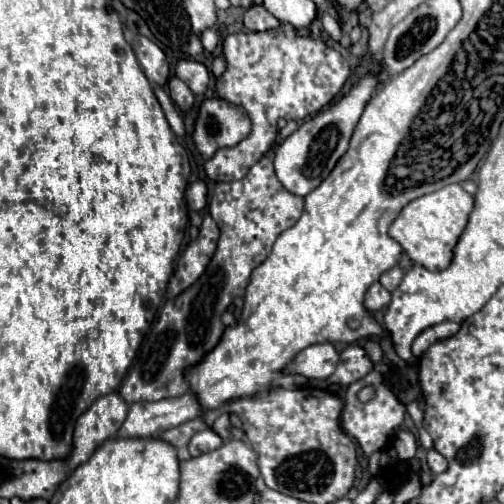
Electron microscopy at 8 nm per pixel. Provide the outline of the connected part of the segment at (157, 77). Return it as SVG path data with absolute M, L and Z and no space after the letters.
M142 35L134 37L132 49L136 51L136 57L138 57L146 77L152 83L166 85L166 81L170 77L170 67L168 67L168 61L166 61L166 55L162 53L162 49Z

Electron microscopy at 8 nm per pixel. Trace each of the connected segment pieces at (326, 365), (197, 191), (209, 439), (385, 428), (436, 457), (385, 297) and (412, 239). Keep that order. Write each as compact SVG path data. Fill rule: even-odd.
M320 343L310 345L304 351L300 351L284 369L282 373L288 375L302 375L308 379L324 381L328 379L338 363L338 351L332 343Z
M197 180L194 183L190 183L186 187L184 199L188 203L188 209L202 211L206 207L206 185L204 185L204 181Z
M204 429L200 433L196 433L190 441L190 457L196 457L196 455L202 455L202 453L208 453L208 451L214 451L216 447L220 447L222 439L212 431L212 429Z
M370 371L364 379L352 383L346 391L346 405L344 405L344 411L342 411L342 427L348 435L356 437L362 451L366 455L374 453L374 451L382 451L390 445L396 429L400 427L400 423L404 421L404 413L406 413L406 407L392 395L392 391L384 385L382 381L382 375L378 371ZM362 387L372 387L374 389L374 397L368 401L368 403L360 403L358 401L358 391Z
M430 449L426 457L428 457L428 467L432 473L444 473L448 469L448 461L436 449Z
M374 283L368 293L366 293L366 299L364 299L364 307L374 313L374 311L380 311L384 309L386 305L390 303L390 293L380 285L380 283Z
M446 185L440 191L422 195L408 203L396 221L390 227L390 237L396 239L408 257L430 269L430 271L444 271L452 263L454 247L468 223L468 217L474 209L474 197L462 189L462 185Z

